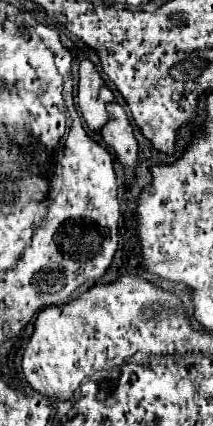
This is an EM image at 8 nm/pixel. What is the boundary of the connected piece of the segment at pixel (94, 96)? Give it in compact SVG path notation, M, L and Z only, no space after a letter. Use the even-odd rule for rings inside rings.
M84 59L80 63L80 85L78 85L78 107L86 125L92 131L100 131L108 121L110 113L106 105L114 99L112 91L104 85L102 77L98 75L92 61Z

